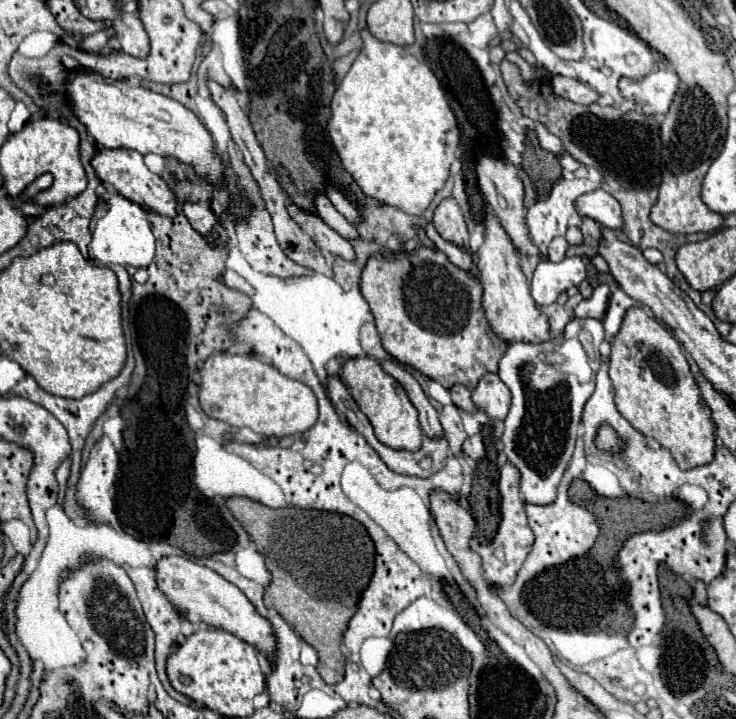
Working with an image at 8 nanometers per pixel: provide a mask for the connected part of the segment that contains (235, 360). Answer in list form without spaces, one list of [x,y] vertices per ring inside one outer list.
[[[220,352],[204,362],[200,376],[200,404],[210,418],[218,418],[236,428],[250,428],[266,438],[304,434],[316,424],[318,402],[314,392],[304,382],[284,376],[272,364]]]

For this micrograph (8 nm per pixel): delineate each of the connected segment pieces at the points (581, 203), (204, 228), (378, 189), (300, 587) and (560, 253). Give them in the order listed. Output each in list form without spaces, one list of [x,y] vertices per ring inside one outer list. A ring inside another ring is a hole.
[[[602,188],[582,194],[576,200],[576,212],[582,218],[594,218],[596,222],[600,222],[602,226],[606,226],[610,230],[624,230],[620,204],[616,202],[614,196],[610,196]]]
[[[186,202],[182,208],[184,208],[184,214],[186,214],[186,218],[190,220],[190,224],[192,224],[202,236],[210,238],[210,242],[214,244],[214,238],[212,238],[212,230],[214,230],[214,224],[216,224],[214,212],[212,212],[208,206],[190,204],[190,202]]]
[[[368,30],[360,32],[360,36],[364,46],[332,98],[328,134],[346,172],[356,180],[366,196],[400,208],[406,214],[424,214],[436,192],[448,180],[450,166],[456,160],[456,150],[460,144],[456,116],[438,78],[424,62],[416,60],[398,44],[376,40]]]
[[[230,498],[226,504],[252,536],[258,552],[266,558],[272,584],[266,588],[264,604],[274,608],[312,648],[316,648],[320,656],[318,672],[324,682],[340,682],[346,662],[340,642],[348,628],[348,618],[356,612],[360,594],[368,586],[374,570],[376,548],[366,528],[354,518],[334,512],[274,510],[248,498]]]
[[[564,236],[554,238],[554,240],[550,242],[550,246],[548,246],[548,260],[552,260],[552,262],[560,262],[560,260],[564,260],[564,256],[566,256],[566,248],[568,248],[568,242],[566,242]]]

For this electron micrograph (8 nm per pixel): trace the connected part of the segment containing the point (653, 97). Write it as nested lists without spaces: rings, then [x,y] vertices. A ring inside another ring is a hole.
[[[672,68],[654,70],[650,76],[634,82],[620,80],[620,92],[628,100],[632,100],[644,114],[664,116],[672,98],[676,96],[676,86],[680,86],[680,78]]]

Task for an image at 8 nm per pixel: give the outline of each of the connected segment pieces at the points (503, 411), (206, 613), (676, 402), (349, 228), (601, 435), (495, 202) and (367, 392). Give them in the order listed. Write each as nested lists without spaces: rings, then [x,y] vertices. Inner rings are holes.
[[[484,374],[472,392],[474,404],[496,420],[504,420],[510,410],[508,386],[500,382],[498,374]]]
[[[176,554],[164,556],[156,564],[156,578],[158,578],[160,590],[168,596],[172,606],[178,612],[184,612],[190,622],[204,622],[208,626],[232,632],[244,642],[254,644],[264,654],[270,668],[272,670],[276,668],[276,634],[272,630],[272,624],[256,612],[254,604],[242,594],[238,586],[234,586],[214,570]]]
[[[630,308],[624,316],[622,328],[612,342],[610,354],[610,380],[616,390],[616,406],[618,412],[644,436],[658,440],[682,470],[690,470],[696,466],[710,464],[714,460],[716,450],[716,424],[712,420],[712,412],[708,404],[700,396],[700,388],[690,372],[690,364],[684,356],[682,344],[666,326],[662,326],[656,318],[650,318],[642,308]]]
[[[320,194],[320,196],[316,198],[316,212],[318,212],[318,216],[320,216],[332,230],[336,230],[340,236],[344,236],[344,238],[348,238],[348,240],[356,240],[356,238],[358,238],[356,228],[332,206],[332,202],[330,202],[324,194]]]
[[[602,426],[596,438],[598,448],[602,450],[610,450],[610,452],[618,452],[622,448],[622,440],[618,438],[618,434],[610,428],[610,426]]]
[[[480,156],[478,164],[476,164],[476,174],[478,174],[478,184],[480,184],[480,190],[484,194],[484,200],[488,204],[492,204],[494,212],[500,218],[502,228],[510,234],[510,238],[518,246],[518,250],[522,254],[538,254],[538,248],[530,242],[528,226],[524,222],[524,206],[522,206],[524,186],[522,186],[522,180],[516,176],[516,166],[512,162],[508,162],[508,160],[504,160],[504,158]]]
[[[350,358],[342,366],[342,380],[348,386],[352,398],[360,406],[360,410],[368,416],[368,420],[374,426],[376,438],[394,448],[394,450],[418,450],[422,442],[422,428],[418,422],[418,410],[408,400],[406,390],[398,380],[394,380],[390,374],[386,374],[378,360],[374,358]]]

